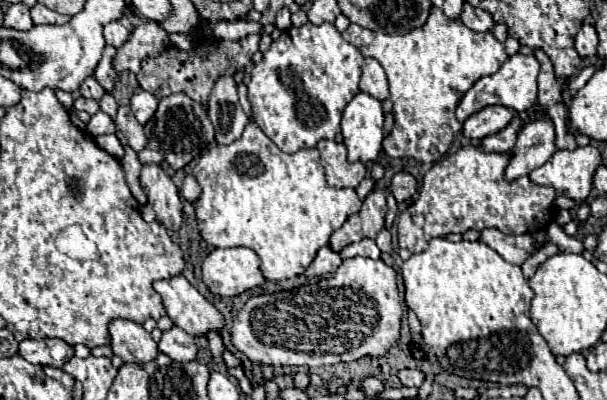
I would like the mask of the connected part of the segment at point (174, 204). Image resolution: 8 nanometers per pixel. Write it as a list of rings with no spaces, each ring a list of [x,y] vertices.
[[[158,164],[142,166],[142,188],[148,196],[148,204],[152,206],[156,220],[164,224],[168,230],[180,230],[182,226],[182,202],[178,188],[164,174]]]

